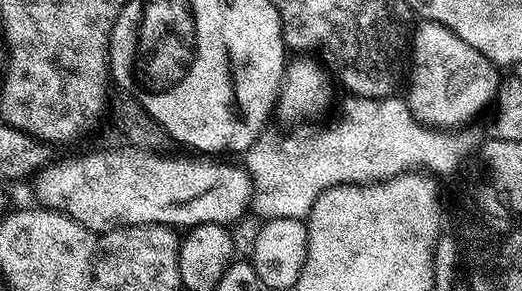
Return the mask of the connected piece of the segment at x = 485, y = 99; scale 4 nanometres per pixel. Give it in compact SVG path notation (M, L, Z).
M422 21L417 24L417 27L413 30L412 38L410 41L410 60L408 63L408 78L406 81L406 89L408 85L408 93L406 92L406 100L408 102L408 109L415 116L416 121L420 124L432 128L436 131L453 131L452 129L458 129L466 126L472 122L487 106L488 108L493 104L496 98L496 93L500 87L502 80L501 72L499 68L493 64L493 62L483 55L479 50L470 46L466 40L462 40L452 29L447 26L437 23L437 21Z

